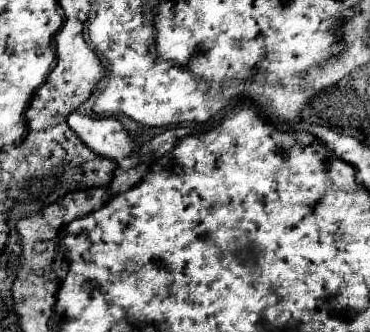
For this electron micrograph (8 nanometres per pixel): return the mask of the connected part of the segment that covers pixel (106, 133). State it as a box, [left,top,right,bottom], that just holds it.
[67,112,139,170]

